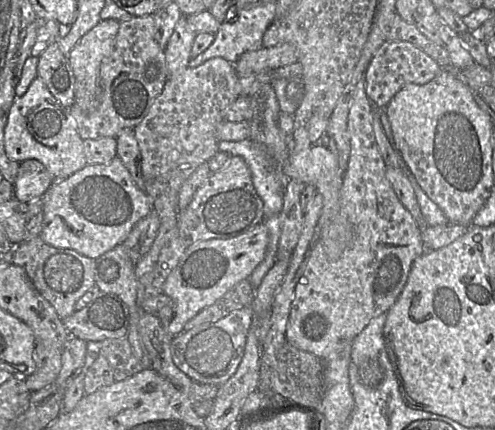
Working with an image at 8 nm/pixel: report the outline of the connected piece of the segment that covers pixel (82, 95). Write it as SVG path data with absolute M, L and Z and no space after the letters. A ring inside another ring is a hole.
M102 19L80 38L68 55L76 80L74 104L83 112L93 112L101 101L98 71L112 49L118 29L119 21Z

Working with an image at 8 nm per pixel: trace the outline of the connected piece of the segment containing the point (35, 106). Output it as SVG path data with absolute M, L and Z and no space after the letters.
M35 78L26 93L16 98L6 116L4 150L16 162L38 160L60 181L87 165L84 140L80 137L69 108L63 107L40 78Z

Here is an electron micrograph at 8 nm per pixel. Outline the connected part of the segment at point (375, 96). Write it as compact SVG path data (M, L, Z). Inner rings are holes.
M386 41L374 54L364 76L365 91L375 109L384 109L407 84L431 82L442 68L424 51L406 41Z

